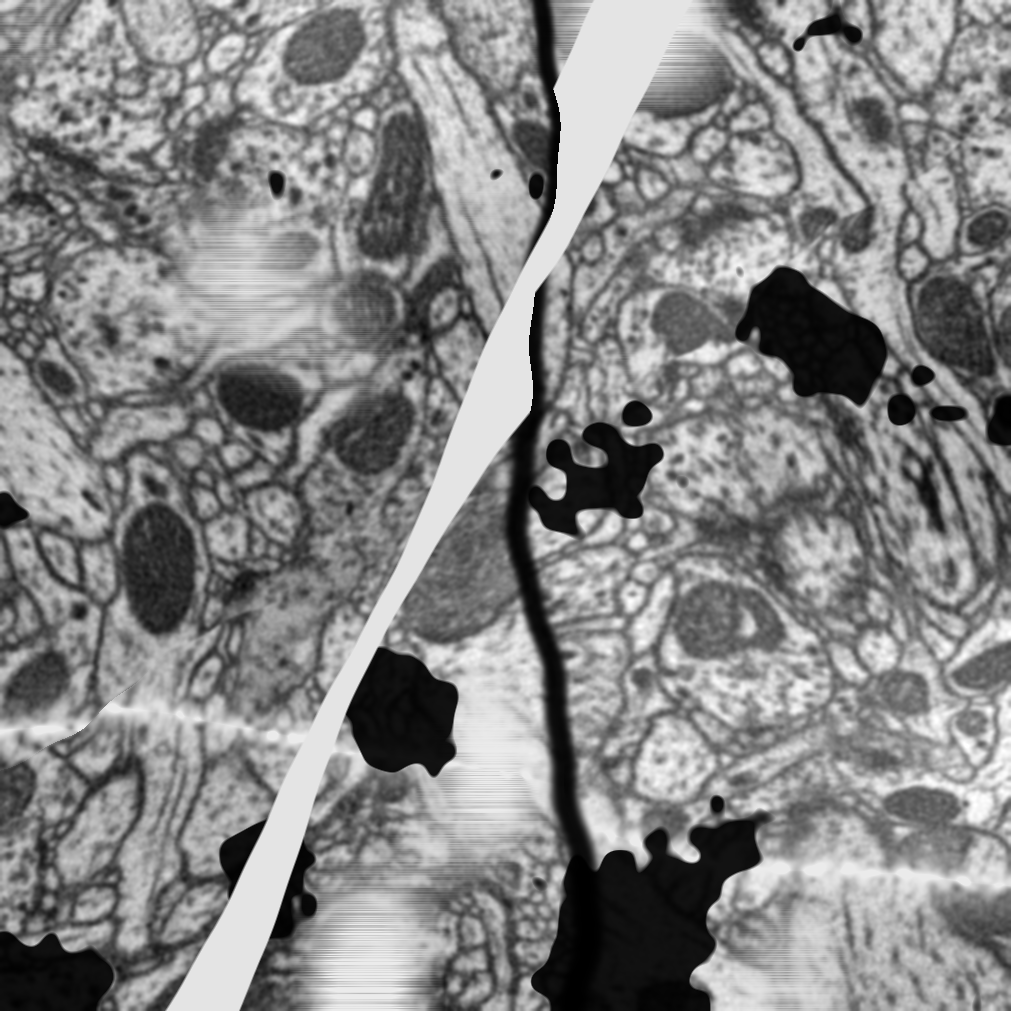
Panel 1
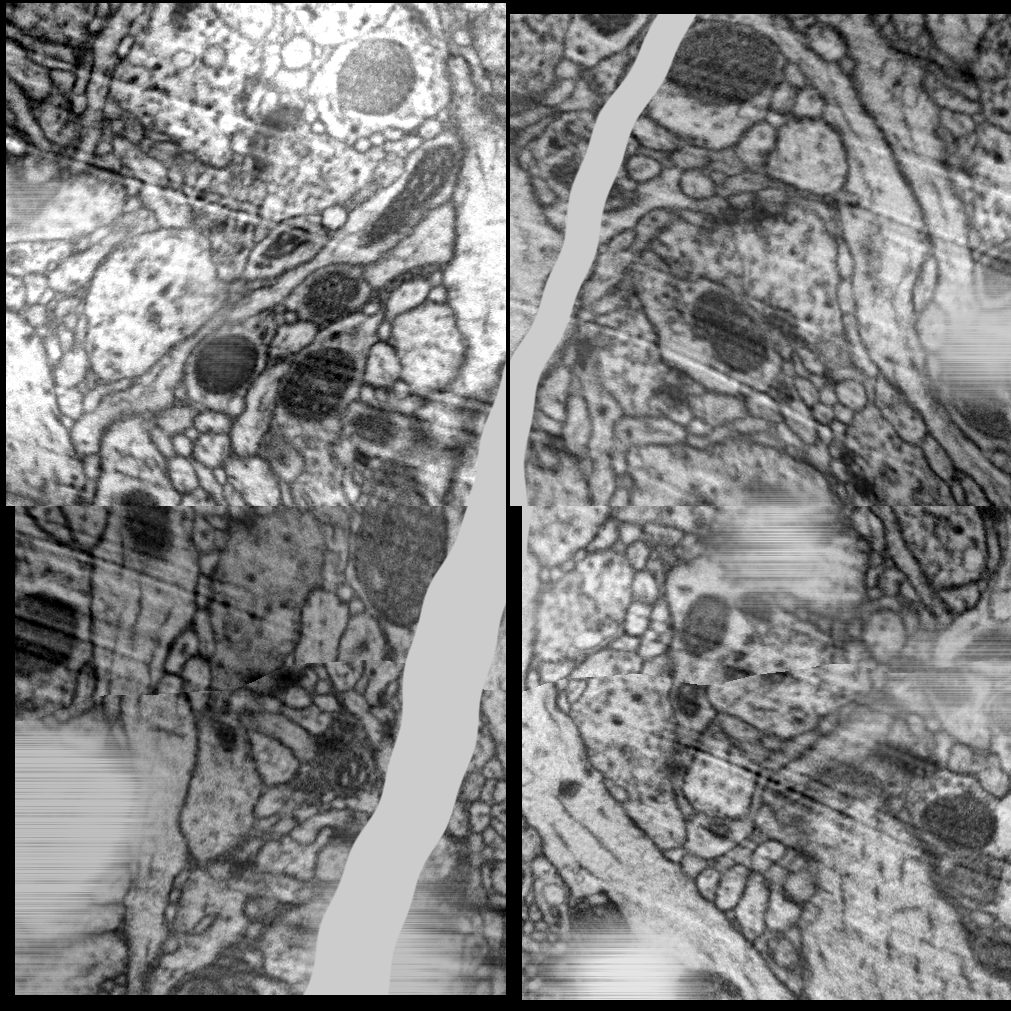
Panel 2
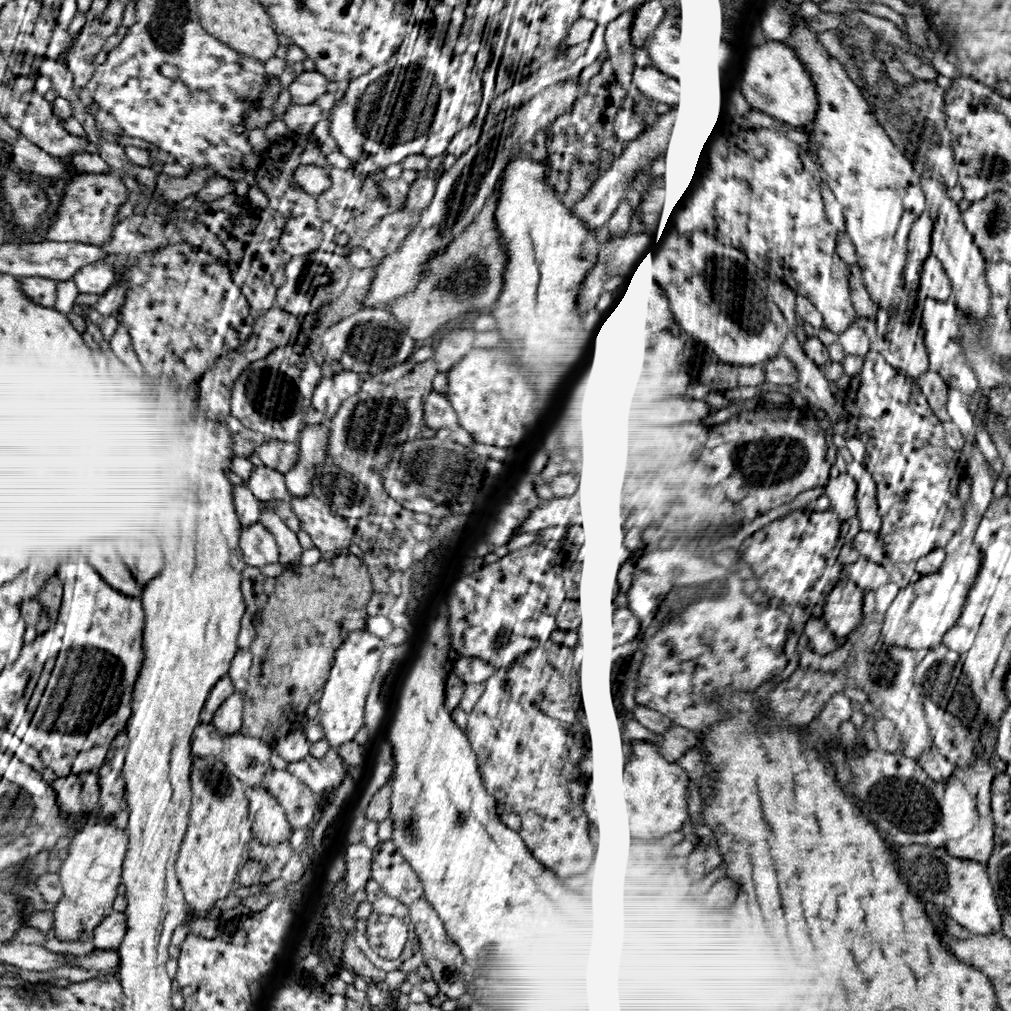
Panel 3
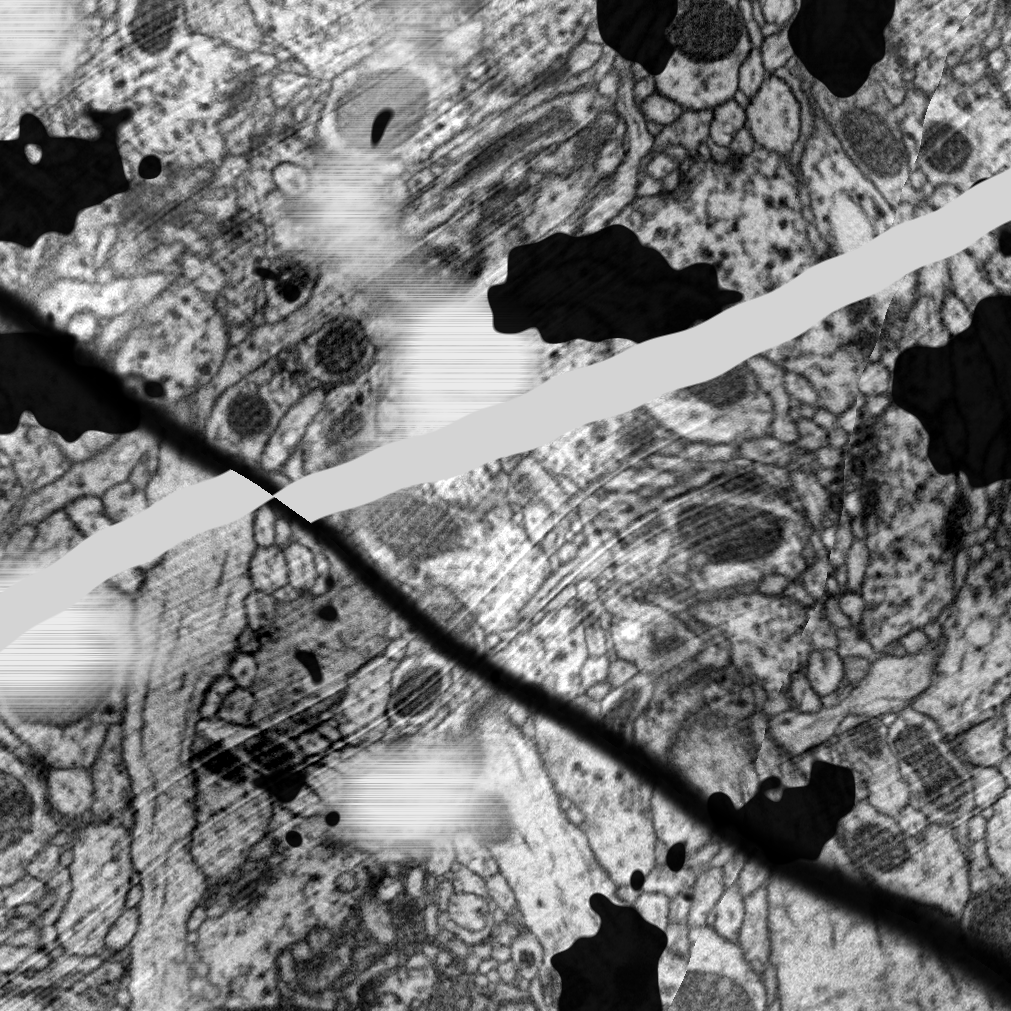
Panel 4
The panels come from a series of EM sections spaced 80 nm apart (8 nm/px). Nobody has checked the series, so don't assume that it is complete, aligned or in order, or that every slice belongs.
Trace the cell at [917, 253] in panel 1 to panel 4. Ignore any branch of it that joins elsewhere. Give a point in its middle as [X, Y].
[958, 321]

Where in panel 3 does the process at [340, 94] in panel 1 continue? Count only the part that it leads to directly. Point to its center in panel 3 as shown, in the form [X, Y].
[418, 100]

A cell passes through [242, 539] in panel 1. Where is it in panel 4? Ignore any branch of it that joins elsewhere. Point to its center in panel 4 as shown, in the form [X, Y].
[270, 570]

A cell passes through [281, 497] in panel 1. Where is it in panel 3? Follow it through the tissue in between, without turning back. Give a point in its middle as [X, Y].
[329, 531]

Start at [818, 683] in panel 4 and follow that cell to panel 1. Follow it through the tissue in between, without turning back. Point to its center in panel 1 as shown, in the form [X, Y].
[876, 649]

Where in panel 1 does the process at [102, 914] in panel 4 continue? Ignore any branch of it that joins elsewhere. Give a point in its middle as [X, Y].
[89, 846]

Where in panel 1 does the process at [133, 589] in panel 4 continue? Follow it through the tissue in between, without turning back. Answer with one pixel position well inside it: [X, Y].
[62, 555]

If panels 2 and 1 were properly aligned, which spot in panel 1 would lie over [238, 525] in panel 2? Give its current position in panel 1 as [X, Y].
[248, 579]

